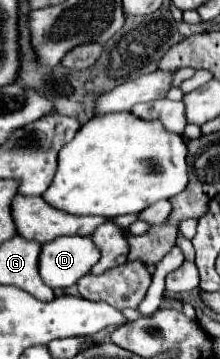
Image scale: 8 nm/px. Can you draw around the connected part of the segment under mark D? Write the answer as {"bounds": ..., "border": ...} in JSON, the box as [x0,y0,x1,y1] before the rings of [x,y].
{"bounds":[39,236,101,288],"border":[[[61,236],[43,244],[39,272],[51,288],[65,288],[89,274],[99,258],[101,252],[89,236]]]}

